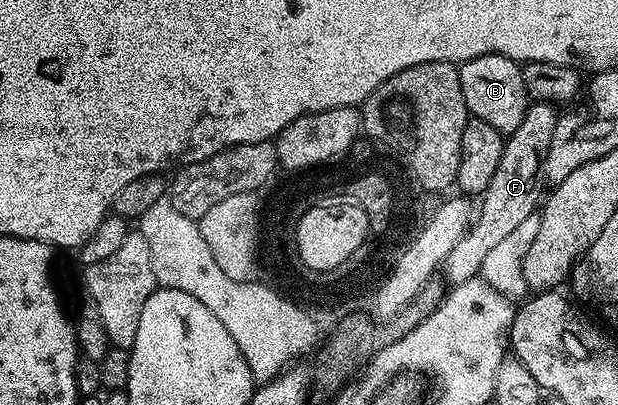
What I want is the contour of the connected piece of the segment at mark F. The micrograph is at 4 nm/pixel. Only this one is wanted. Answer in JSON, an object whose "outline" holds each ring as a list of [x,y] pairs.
{"outline":[[[531,102],[524,113],[524,121],[512,134],[505,136],[504,153],[500,153],[500,166],[496,169],[488,189],[482,192],[476,214],[460,241],[452,245],[444,264],[446,279],[450,285],[468,281],[477,276],[484,265],[484,257],[509,237],[526,218],[539,210],[544,199],[542,191],[542,162],[549,157],[552,148],[552,133],[560,111],[552,103]]]}

